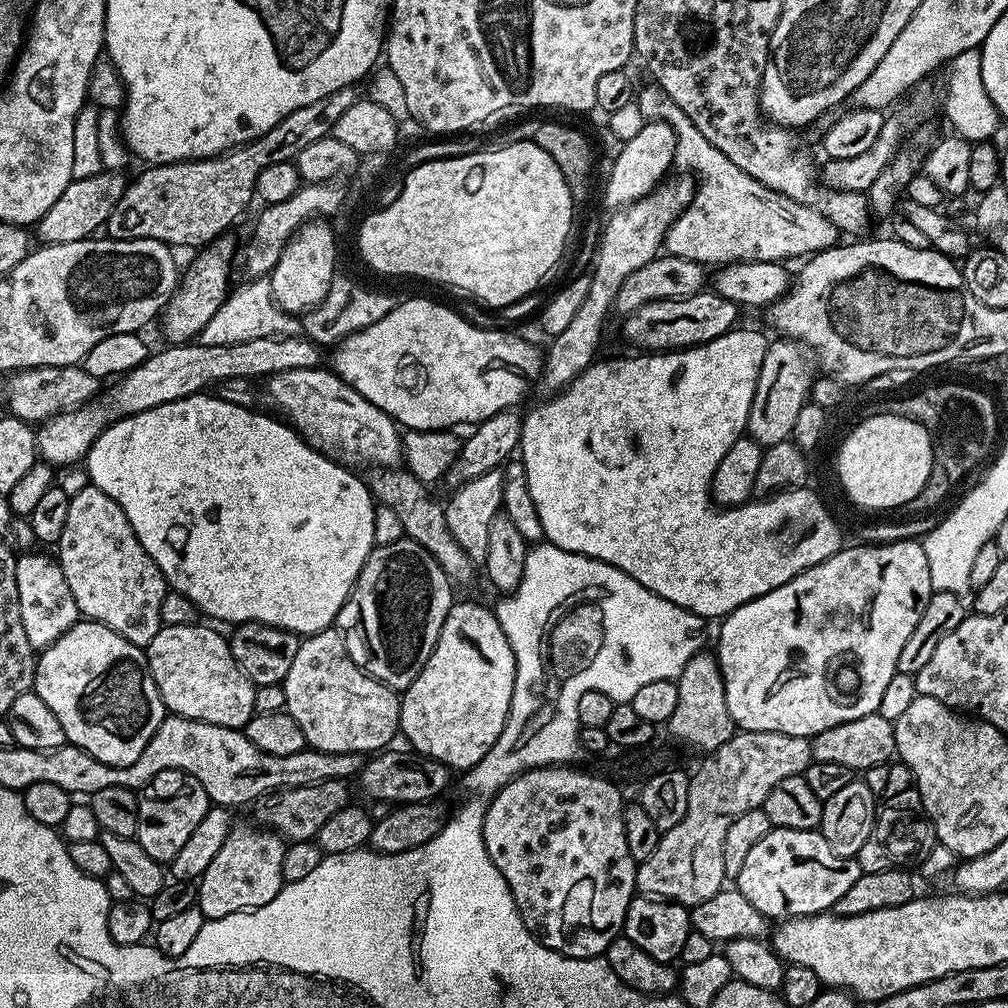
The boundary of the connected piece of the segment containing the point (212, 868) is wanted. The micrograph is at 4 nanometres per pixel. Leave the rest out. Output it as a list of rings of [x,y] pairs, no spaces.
[[[237,823],[232,827],[222,850],[218,850],[198,881],[196,902],[204,919],[217,920],[226,918],[226,914],[251,912],[274,899],[285,885],[282,878],[285,847],[285,841],[275,832],[255,823]]]

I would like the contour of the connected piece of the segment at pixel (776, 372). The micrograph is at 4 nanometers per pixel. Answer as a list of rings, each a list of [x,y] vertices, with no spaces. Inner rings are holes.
[[[776,338],[769,343],[762,370],[758,374],[754,402],[750,402],[746,429],[747,435],[761,446],[777,444],[791,437],[794,422],[798,422],[798,410],[802,410],[802,406],[809,403],[812,395],[812,364],[814,368],[813,357],[806,351],[805,345],[797,341]]]

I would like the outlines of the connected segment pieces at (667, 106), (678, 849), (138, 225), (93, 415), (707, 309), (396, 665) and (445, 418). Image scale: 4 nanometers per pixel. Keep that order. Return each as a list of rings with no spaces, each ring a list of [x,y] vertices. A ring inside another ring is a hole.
[[[655,82],[637,91],[634,102],[645,121],[663,120],[676,131],[675,167],[698,181],[688,209],[674,221],[664,235],[667,255],[690,258],[705,266],[723,266],[735,262],[774,260],[789,262],[795,256],[807,258],[827,248],[837,247],[842,233],[817,208],[786,198],[759,184],[750,174],[738,170],[722,150],[712,143],[686,118],[686,114]]]
[[[737,731],[722,746],[703,757],[700,769],[691,773],[688,781],[688,801],[686,818],[674,826],[674,830],[663,833],[658,842],[658,850],[650,858],[639,861],[636,869],[637,893],[662,900],[674,900],[677,904],[691,906],[714,898],[725,887],[726,877],[722,862],[722,846],[726,846],[726,832],[736,816],[746,814],[746,810],[759,808],[766,802],[770,790],[787,776],[799,776],[812,759],[812,742],[807,736],[791,736],[781,732]]]
[[[355,87],[334,90],[310,106],[286,114],[274,130],[266,130],[256,140],[240,144],[220,156],[205,160],[184,160],[181,164],[153,164],[124,189],[118,206],[110,210],[106,232],[114,240],[157,240],[173,249],[199,250],[229,231],[228,227],[248,208],[256,196],[256,183],[262,170],[274,163],[295,161],[306,146],[329,135],[345,110],[358,98]]]
[[[303,334],[294,336],[268,336],[255,338],[246,342],[234,342],[233,345],[226,346],[206,346],[199,342],[189,342],[186,344],[174,344],[164,346],[161,352],[153,351],[148,359],[136,367],[130,369],[123,378],[117,379],[112,389],[101,395],[99,399],[91,404],[84,405],[83,408],[76,408],[72,412],[63,412],[54,418],[43,421],[36,432],[36,450],[39,459],[43,463],[53,466],[59,464],[76,464],[87,457],[90,446],[100,437],[101,432],[108,427],[110,422],[122,420],[126,416],[132,416],[136,412],[145,412],[154,406],[162,406],[166,402],[181,400],[187,396],[194,396],[205,391],[204,388],[215,386],[226,378],[244,378],[251,382],[263,381],[274,374],[282,374],[286,370],[306,370],[315,368],[321,363],[321,349]]]
[[[715,290],[695,292],[693,296],[677,300],[655,300],[623,317],[624,336],[645,344],[648,350],[683,350],[732,331],[738,324],[736,312],[737,304],[722,298]]]
[[[405,538],[390,542],[390,546],[373,547],[358,574],[348,601],[334,621],[335,627],[344,636],[350,658],[367,676],[380,680],[386,687],[393,690],[409,688],[426,666],[438,642],[442,622],[446,622],[446,614],[454,603],[452,589],[453,585],[442,566],[418,542]]]
[[[403,300],[397,303],[396,308],[390,310],[384,318],[373,325],[368,325],[359,332],[350,333],[343,337],[335,345],[336,353],[332,356],[331,371],[335,372],[344,383],[349,384],[362,398],[366,398],[378,410],[385,412],[391,420],[395,420],[397,425],[414,432],[439,432],[441,430],[452,430],[455,424],[468,424],[475,426],[481,420],[489,420],[494,414],[507,412],[517,407],[516,403],[524,396],[528,384],[524,380],[535,381],[542,371],[542,352],[536,349],[528,340],[523,340],[520,336],[511,336],[508,332],[495,332],[492,328],[479,328],[476,324],[471,324],[468,320],[463,320],[452,308],[447,308],[444,304],[435,304],[432,300]]]

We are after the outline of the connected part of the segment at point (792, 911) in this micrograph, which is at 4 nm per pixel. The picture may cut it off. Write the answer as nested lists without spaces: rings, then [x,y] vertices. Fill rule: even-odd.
[[[773,828],[750,850],[742,870],[734,878],[736,891],[769,921],[794,916],[818,916],[835,909],[838,898],[860,877],[855,858],[838,854],[819,830]]]

